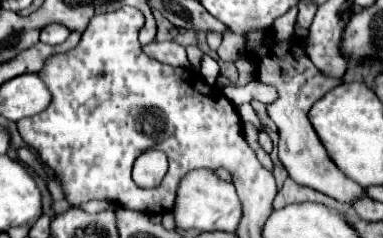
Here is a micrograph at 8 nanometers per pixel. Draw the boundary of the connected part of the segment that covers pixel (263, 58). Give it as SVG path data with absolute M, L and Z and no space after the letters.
M249 32L247 40L253 40L257 46L257 52L253 56L255 64L257 64L257 78L261 82L273 84L279 90L279 100L267 106L267 112L271 116L271 120L277 124L279 128L279 160L283 162L285 170L289 172L289 176L303 186L309 186L313 190L319 190L331 198L335 198L337 202L345 202L349 206L353 206L357 200L367 198L367 192L361 184L349 180L337 166L335 162L329 158L327 148L323 146L323 142L319 142L319 136L315 132L315 128L309 122L309 110L311 106L331 88L335 88L337 84L341 84L341 80L335 78L327 78L323 76L313 62L303 56L299 40L291 40L285 44L277 44L275 38L271 38L271 34L265 32Z

